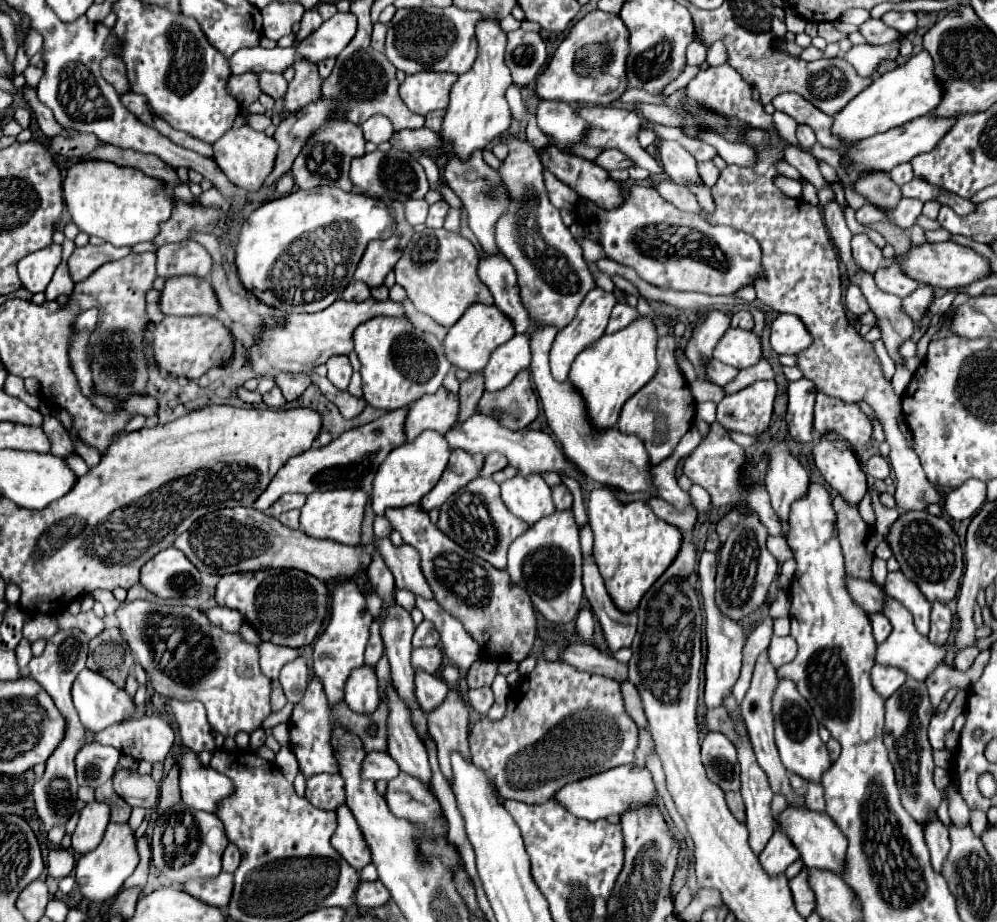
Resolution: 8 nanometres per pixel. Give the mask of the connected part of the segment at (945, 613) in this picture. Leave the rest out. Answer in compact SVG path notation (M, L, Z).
M933 603L933 611L931 611L931 631L929 631L929 639L933 643L945 645L947 637L951 633L953 627L953 613L947 605L943 603Z

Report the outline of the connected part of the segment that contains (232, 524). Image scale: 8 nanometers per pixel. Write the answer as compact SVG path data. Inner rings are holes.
M253 507L219 509L197 519L173 543L183 555L203 573L249 573L263 569L299 569L321 581L335 581L355 577L369 567L371 555L361 547L347 547L331 539L315 539L303 531L283 527L275 517L269 517Z

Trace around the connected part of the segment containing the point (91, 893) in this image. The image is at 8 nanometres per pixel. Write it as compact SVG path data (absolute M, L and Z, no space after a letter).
M109 823L105 837L97 845L97 849L81 855L75 865L75 879L77 879L81 895L89 901L113 899L121 891L125 879L135 871L137 863L139 863L139 857L137 857L137 849L135 849L135 835L129 829L129 825L127 823L125 825Z

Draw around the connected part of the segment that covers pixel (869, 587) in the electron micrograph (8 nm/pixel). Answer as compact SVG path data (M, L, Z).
M849 579L847 587L851 591L851 597L867 611L867 613L883 613L885 609L885 595L873 581L863 579Z

